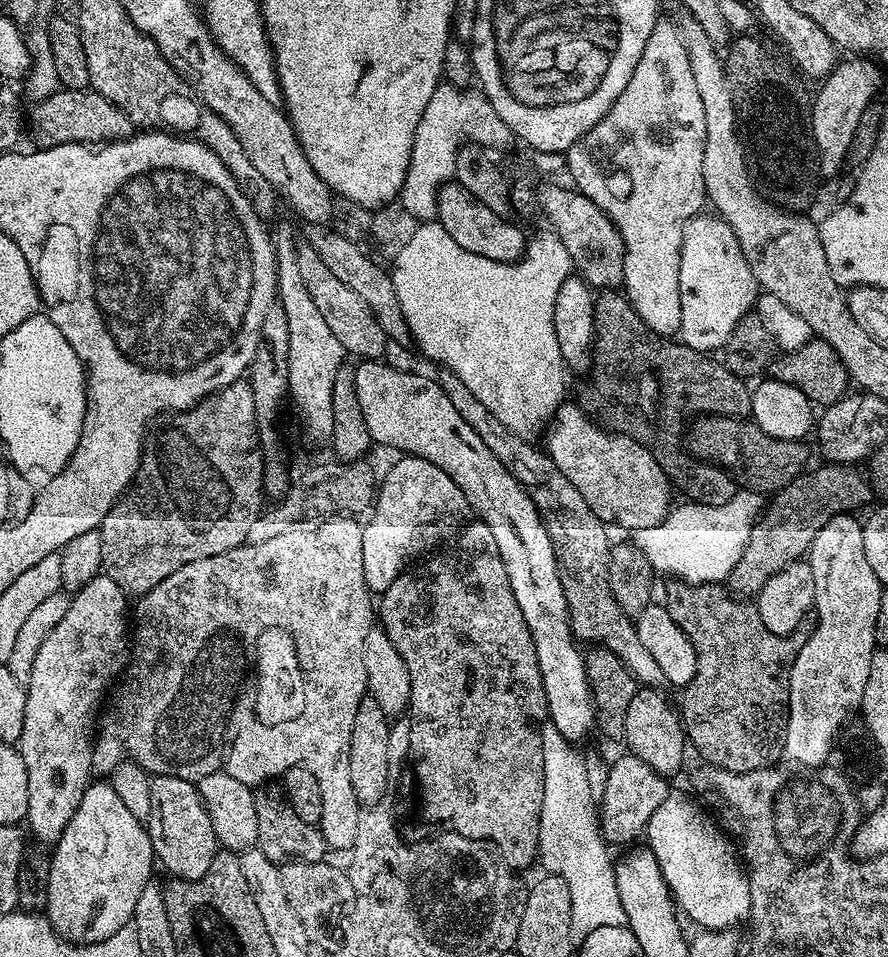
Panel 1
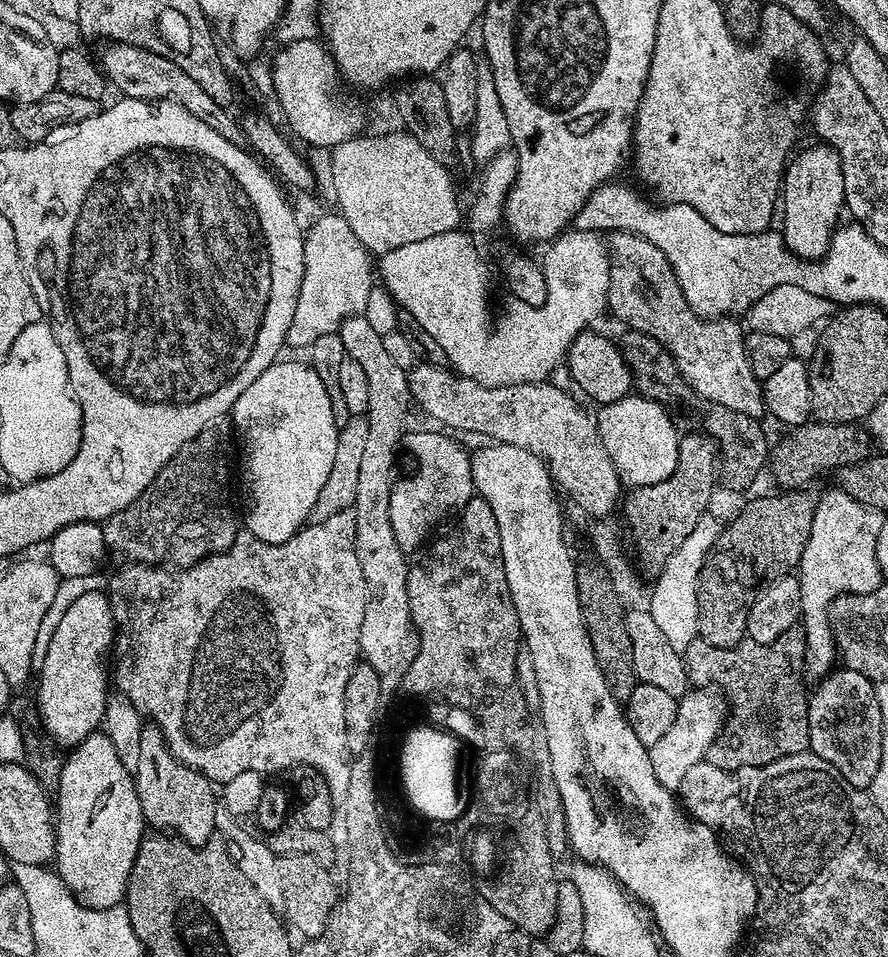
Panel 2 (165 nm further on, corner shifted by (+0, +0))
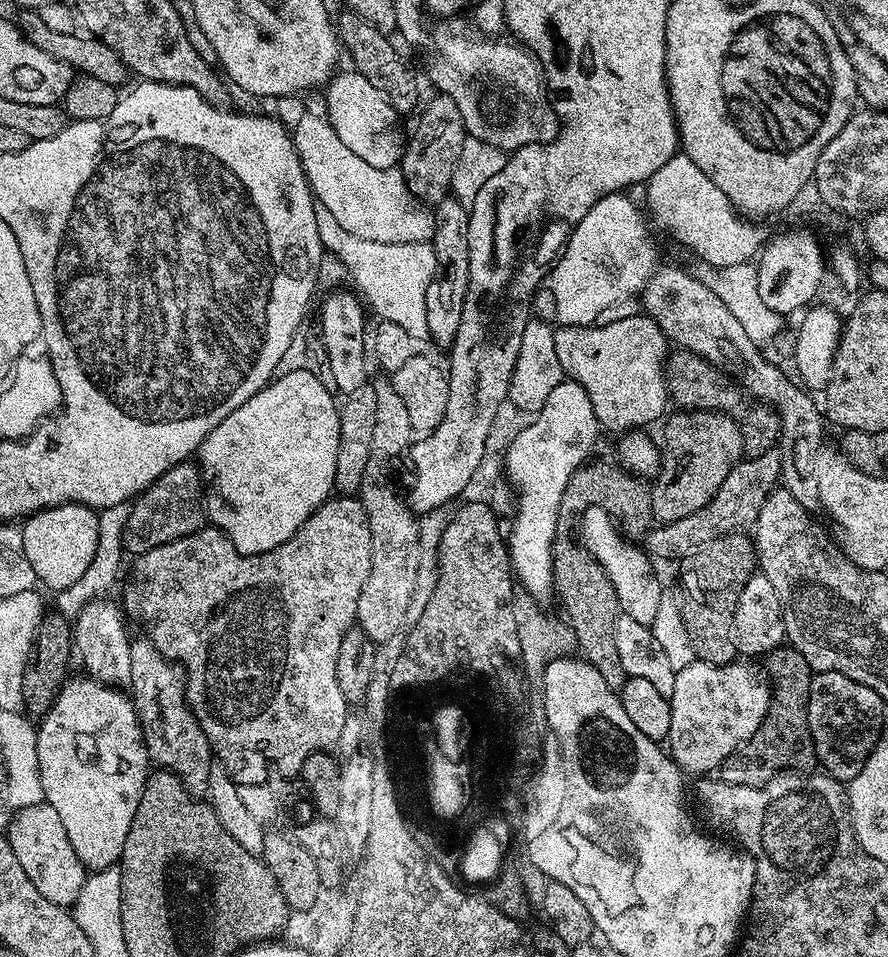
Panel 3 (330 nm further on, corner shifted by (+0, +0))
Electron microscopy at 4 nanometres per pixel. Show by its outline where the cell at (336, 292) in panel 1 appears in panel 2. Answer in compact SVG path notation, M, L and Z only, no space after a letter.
M364 314L346 317L340 324L339 333L345 357L358 362L358 366L362 366L362 371L366 374L366 390L368 391L366 419L370 430L358 473L358 494L354 494L354 504L350 511L356 519L356 553L358 562L362 562L362 578L366 578L366 590L368 591L366 610L362 614L360 656L363 663L374 666L376 672L383 673L396 667L401 661L409 660L413 654L413 643L412 639L409 639L408 632L410 625L408 619L412 616L412 612L409 609L406 594L410 560L398 546L398 538L394 538L394 526L390 526L390 494L394 483L392 463L396 460L396 448L398 452L402 444L402 437L406 431L404 419L408 416L408 404L411 405L413 399L408 385L408 372L402 366L398 366L398 362L390 359L381 329L376 329L366 317L367 315Z

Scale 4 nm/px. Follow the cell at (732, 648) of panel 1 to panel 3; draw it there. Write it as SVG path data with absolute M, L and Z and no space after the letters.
M781 646L773 649L766 657L766 663L768 663L768 672L766 668L766 676L770 681L770 691L772 694L772 700L768 703L768 714L764 720L758 726L758 730L745 744L740 745L722 761L718 769L719 779L724 780L728 784L737 784L738 786L759 786L759 784L765 784L770 778L779 776L781 772L785 770L808 770L817 763L816 751L814 750L814 742L812 741L812 735L810 734L810 726L808 725L808 699L810 698L810 682L813 678L813 671L810 665L806 662L806 658L802 658L802 654L798 654L798 650L791 646Z

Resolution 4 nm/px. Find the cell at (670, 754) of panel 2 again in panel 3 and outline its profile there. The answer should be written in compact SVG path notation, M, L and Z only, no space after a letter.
M695 659L692 664L686 666L685 669L677 671L676 681L674 682L674 690L671 694L672 709L670 710L670 734L666 741L667 751L670 753L673 760L675 760L676 765L680 767L685 773L691 774L691 772L704 772L700 774L708 774L711 770L719 769L720 764L724 761L727 756L734 749L740 747L740 745L745 744L747 740L756 733L758 726L764 720L765 716L768 714L768 703L772 700L772 694L770 691L770 684L767 679L755 668L755 663L752 662L733 662L730 664L707 664L704 660Z

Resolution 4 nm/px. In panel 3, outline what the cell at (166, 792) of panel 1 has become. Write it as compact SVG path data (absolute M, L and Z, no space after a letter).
M138 638L132 640L130 646L130 678L128 684L132 705L136 707L136 717L144 735L144 745L148 751L149 761L157 769L165 772L175 772L188 791L193 794L204 794L208 790L208 767L214 762L212 747L202 730L198 726L198 718L194 718L192 707L188 704L188 697L184 694L184 681L186 673L183 667L177 666L173 661L164 657L154 646L151 638Z

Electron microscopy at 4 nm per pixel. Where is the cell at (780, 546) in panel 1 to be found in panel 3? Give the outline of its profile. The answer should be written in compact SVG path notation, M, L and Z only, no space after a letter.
M743 531L729 532L726 536L719 536L714 542L702 546L694 554L685 556L680 568L680 588L688 595L688 600L680 604L682 618L685 620L686 632L693 644L695 659L704 660L707 664L730 664L737 659L738 653L732 641L732 623L734 610L738 606L738 598L742 594L742 586L757 571L756 545L751 535Z

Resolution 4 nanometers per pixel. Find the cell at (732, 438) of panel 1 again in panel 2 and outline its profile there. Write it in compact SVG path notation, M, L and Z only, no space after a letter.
M809 422L797 424L791 429L789 436L775 441L770 452L770 472L784 490L800 490L811 480L819 476L835 473L847 464L857 464L860 460L868 459L870 455L870 437L863 427L856 424L825 424Z

